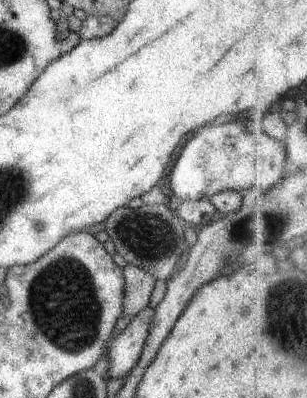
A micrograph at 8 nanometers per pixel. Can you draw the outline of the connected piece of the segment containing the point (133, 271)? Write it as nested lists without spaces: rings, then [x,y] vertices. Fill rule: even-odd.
[[[132,264],[123,267],[123,274],[125,277],[123,314],[136,315],[149,305],[156,279],[141,267]]]

